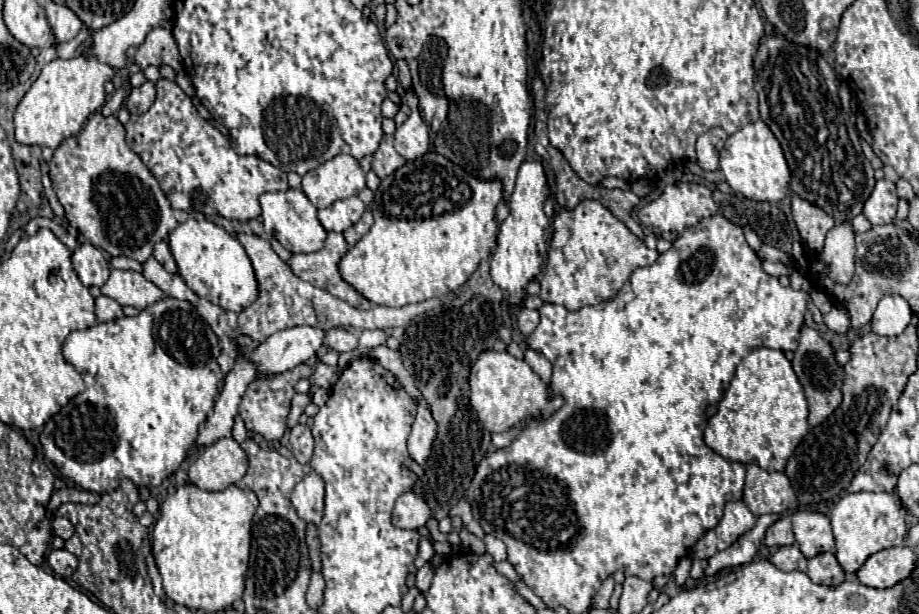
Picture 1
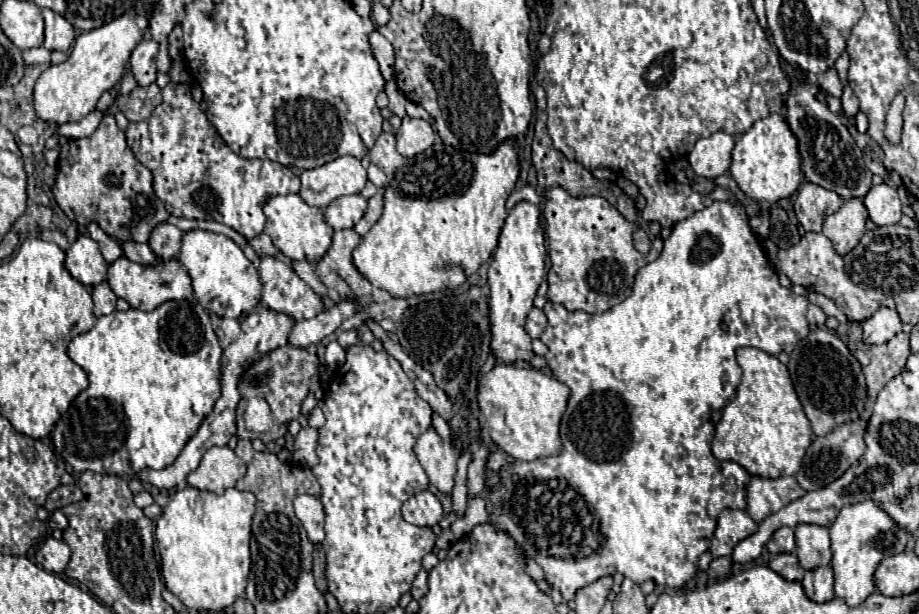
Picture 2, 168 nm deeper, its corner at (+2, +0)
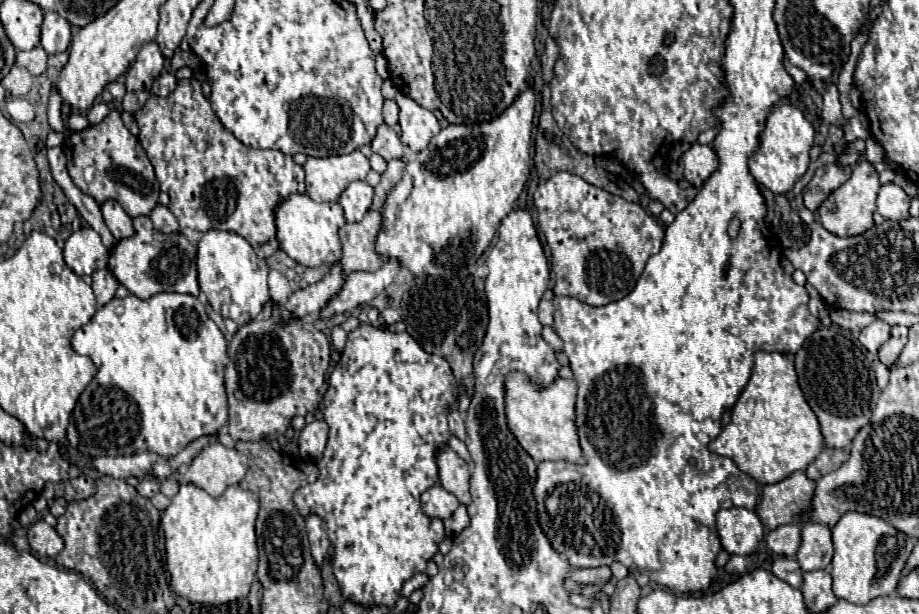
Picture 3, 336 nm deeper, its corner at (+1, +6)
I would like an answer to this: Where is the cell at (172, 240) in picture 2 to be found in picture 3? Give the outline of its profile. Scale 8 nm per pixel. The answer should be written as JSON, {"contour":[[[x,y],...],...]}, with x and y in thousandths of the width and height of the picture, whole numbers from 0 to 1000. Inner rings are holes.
{"contour":[[[169,336],[162,355],[164,355],[166,368],[171,371],[171,378],[175,378],[175,381],[188,381],[188,378],[195,378],[193,355],[190,355],[190,352],[184,345],[184,339],[180,339],[180,336]]]}

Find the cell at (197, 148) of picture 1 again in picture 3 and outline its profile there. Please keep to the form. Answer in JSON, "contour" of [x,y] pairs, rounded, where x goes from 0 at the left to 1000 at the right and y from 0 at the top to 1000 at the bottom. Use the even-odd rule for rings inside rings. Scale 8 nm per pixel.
{"contour":[[[212,127],[193,130],[193,143],[180,160],[164,160],[149,186],[151,235],[160,248],[169,274],[169,287],[175,309],[184,316],[184,342],[195,358],[197,371],[217,378],[225,375],[249,375],[264,384],[273,401],[282,401],[299,384],[299,339],[301,332],[323,313],[332,313],[332,283],[317,254],[304,244],[275,244],[262,235],[234,189],[227,163],[219,150],[219,137]]]}

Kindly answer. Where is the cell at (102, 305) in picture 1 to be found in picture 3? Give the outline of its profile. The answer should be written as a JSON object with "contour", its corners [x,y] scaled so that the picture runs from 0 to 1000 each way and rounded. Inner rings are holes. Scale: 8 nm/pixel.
{"contour":[[[114,436],[114,440],[106,440],[101,446],[101,476],[103,476],[103,485],[106,485],[106,502],[114,498],[123,482],[125,482],[125,472],[129,466],[129,459],[125,456],[125,450]]]}

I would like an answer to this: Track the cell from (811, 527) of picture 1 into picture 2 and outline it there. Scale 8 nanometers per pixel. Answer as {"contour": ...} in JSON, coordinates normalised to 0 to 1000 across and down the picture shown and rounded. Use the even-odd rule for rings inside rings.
{"contour":[[[871,853],[864,860],[864,870],[866,870],[866,906],[875,928],[886,928],[903,919],[905,899],[901,860],[888,853]]]}

